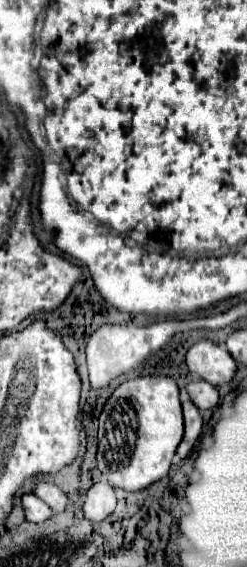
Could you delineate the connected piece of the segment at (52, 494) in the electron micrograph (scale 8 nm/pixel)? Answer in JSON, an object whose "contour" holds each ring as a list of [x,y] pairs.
{"contour":[[[37,483],[35,495],[39,499],[43,499],[55,513],[63,513],[67,509],[67,503],[69,503],[67,495],[59,487],[55,487],[51,483]]]}

